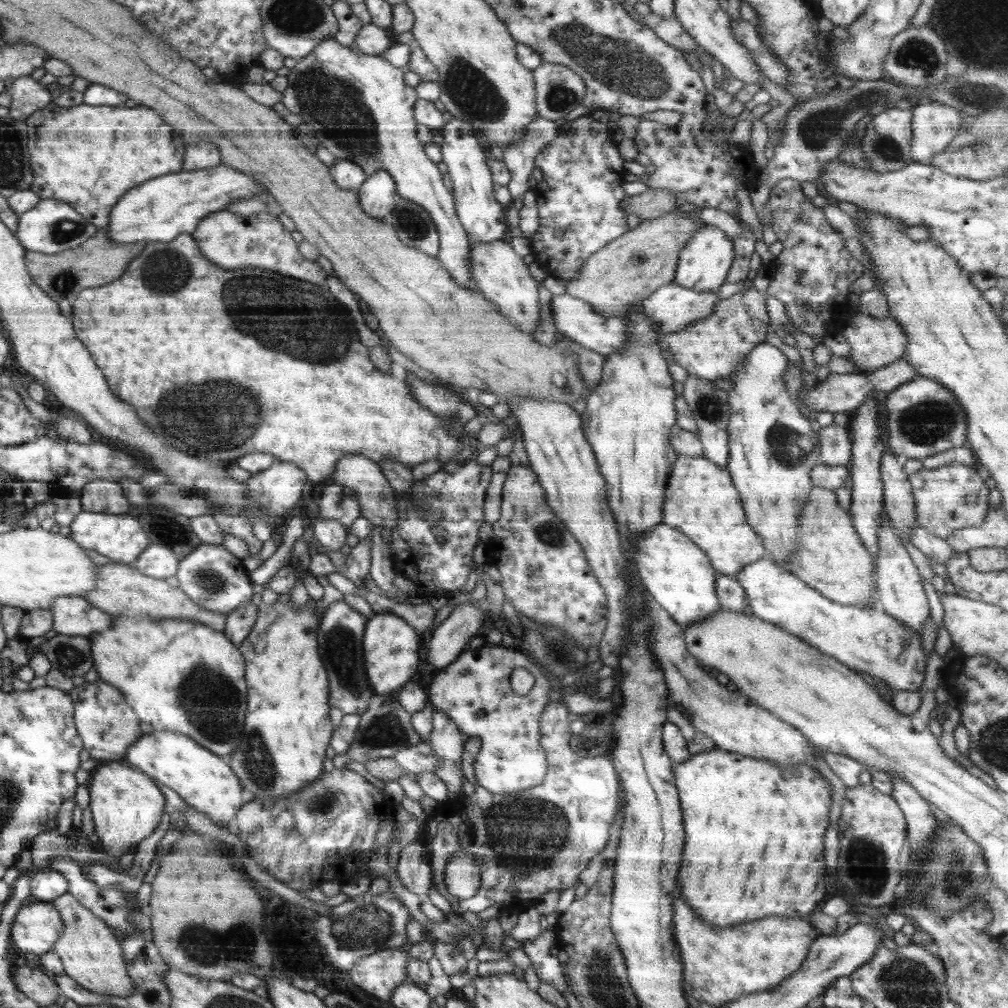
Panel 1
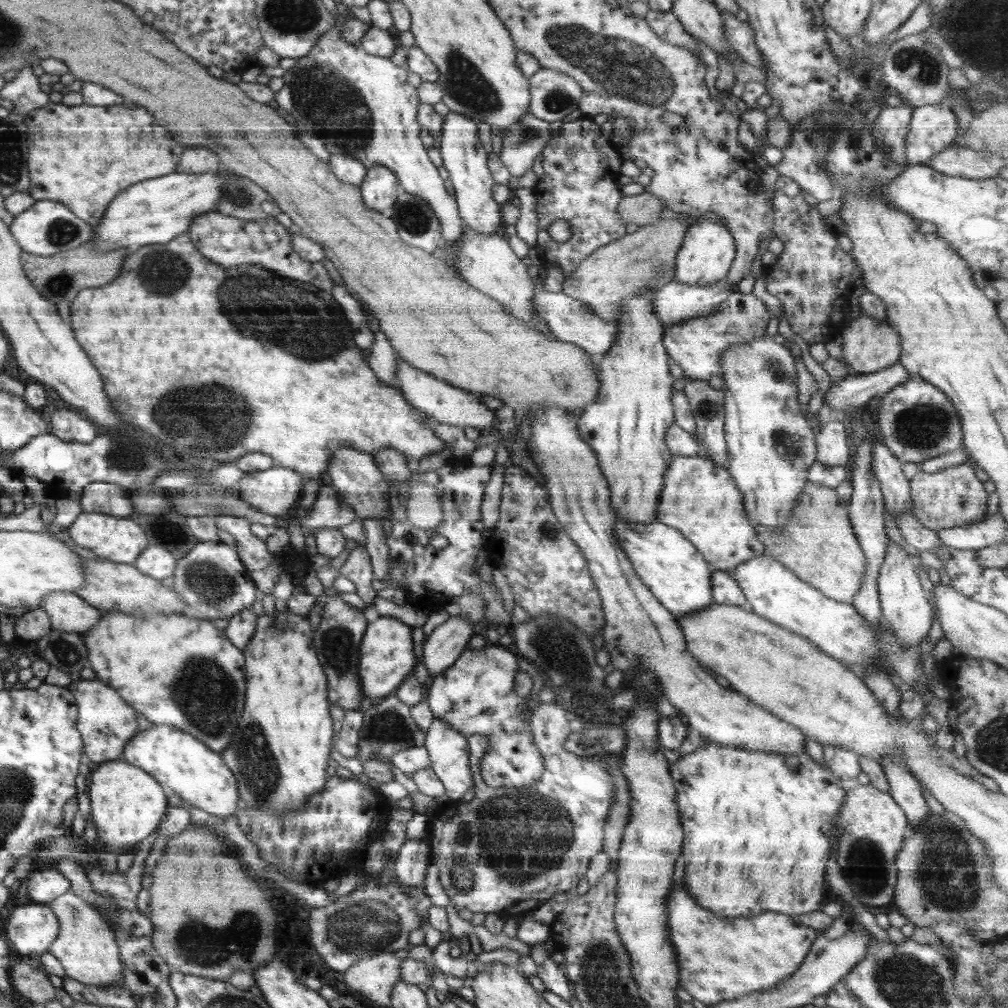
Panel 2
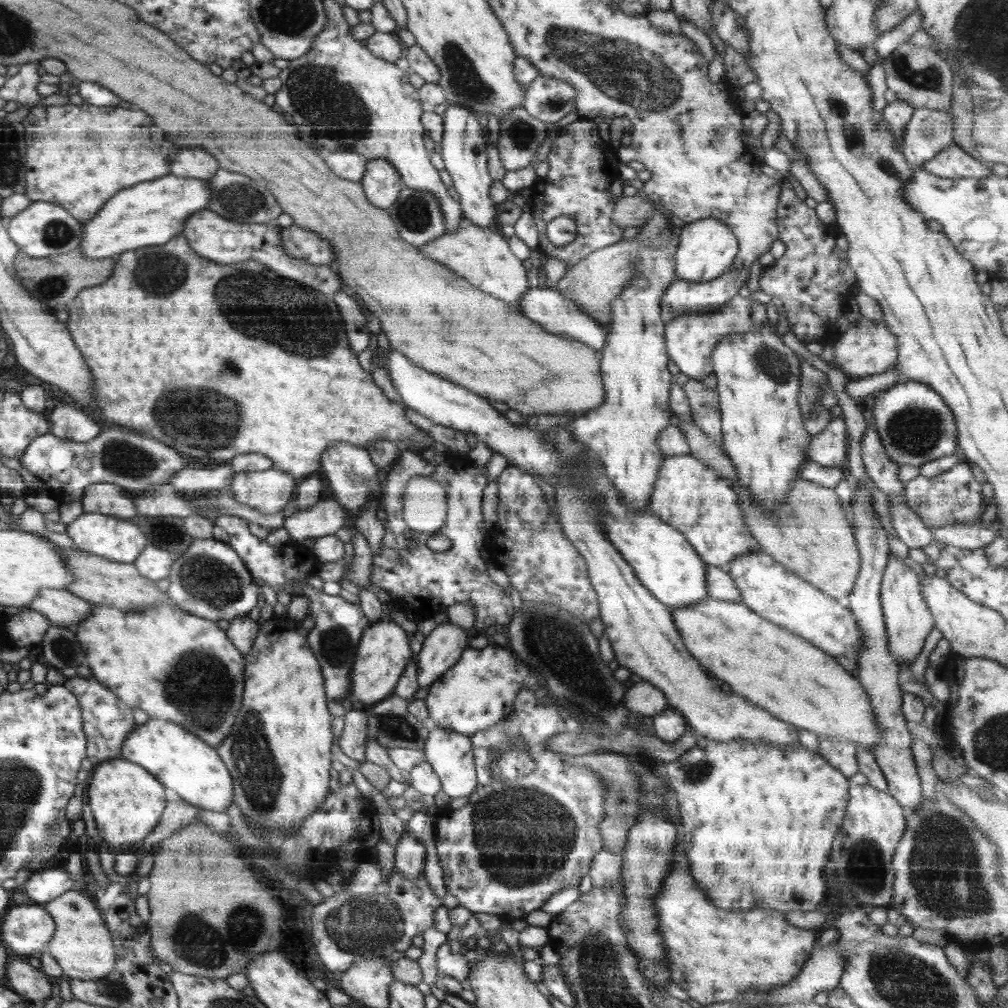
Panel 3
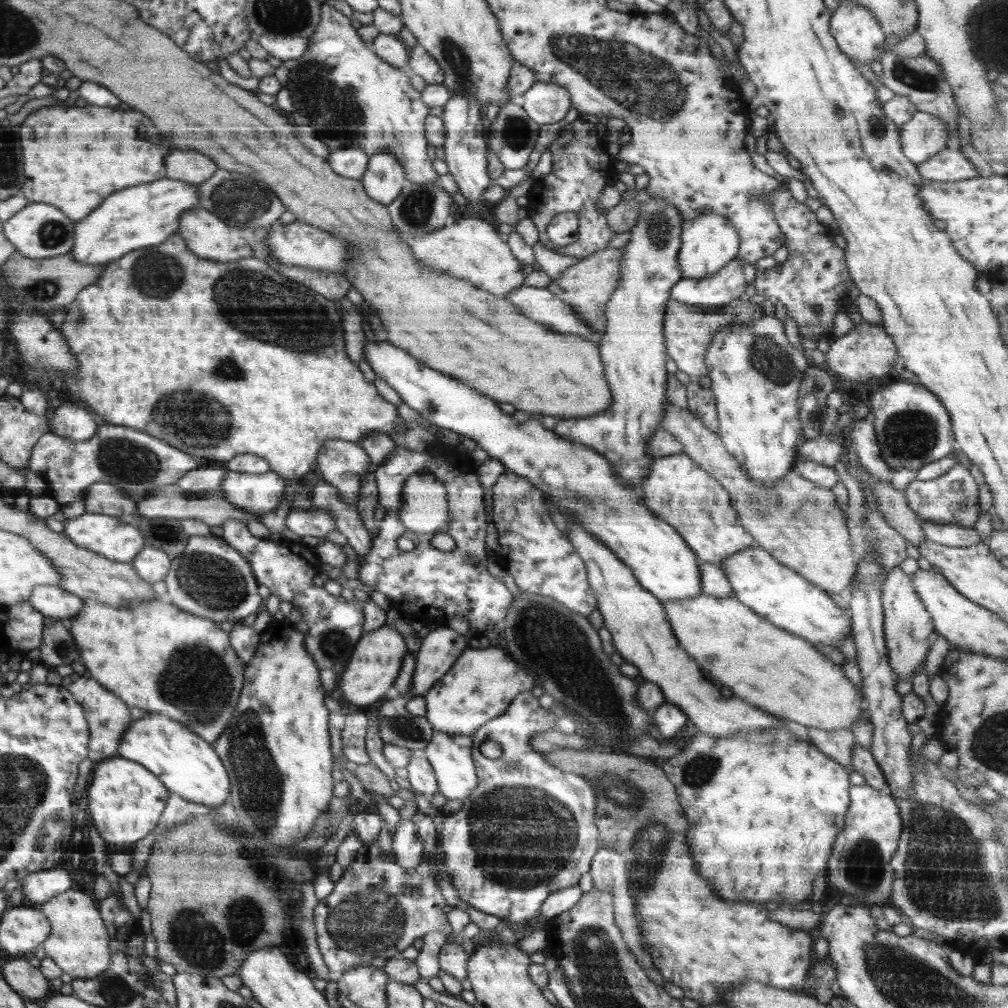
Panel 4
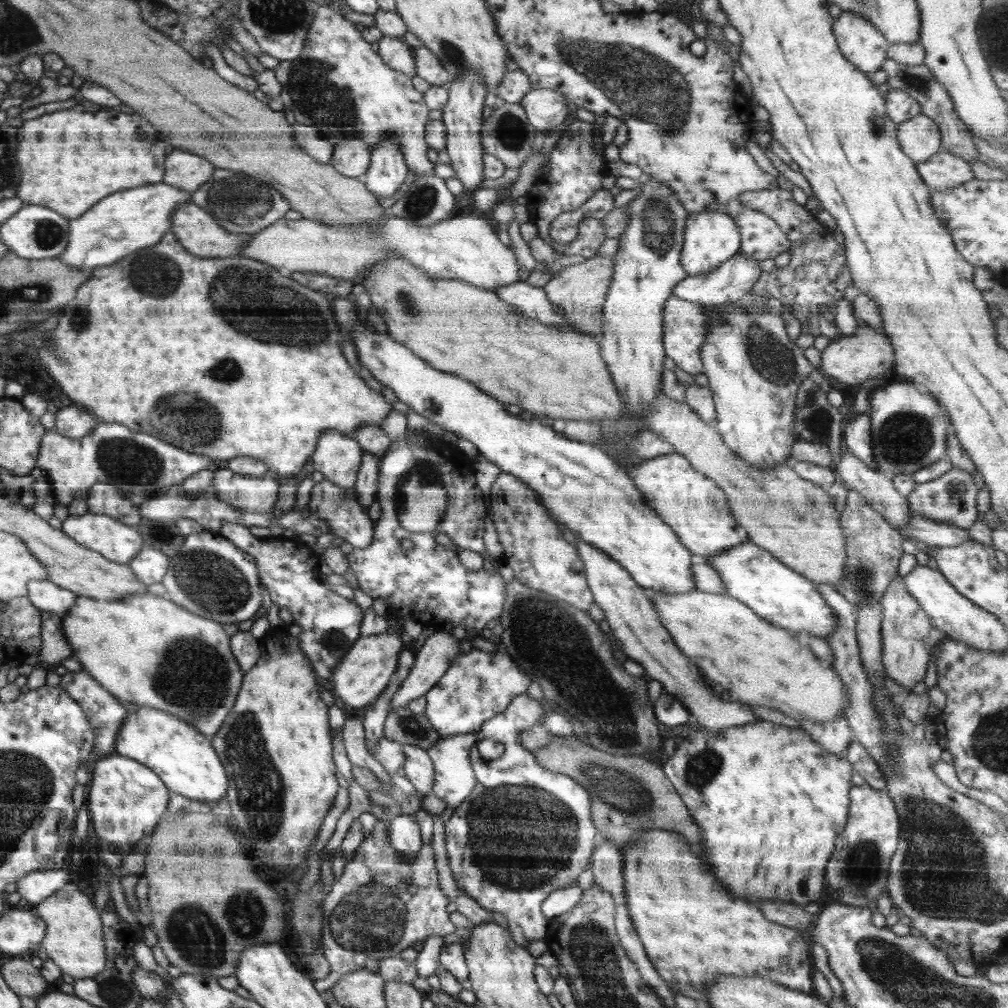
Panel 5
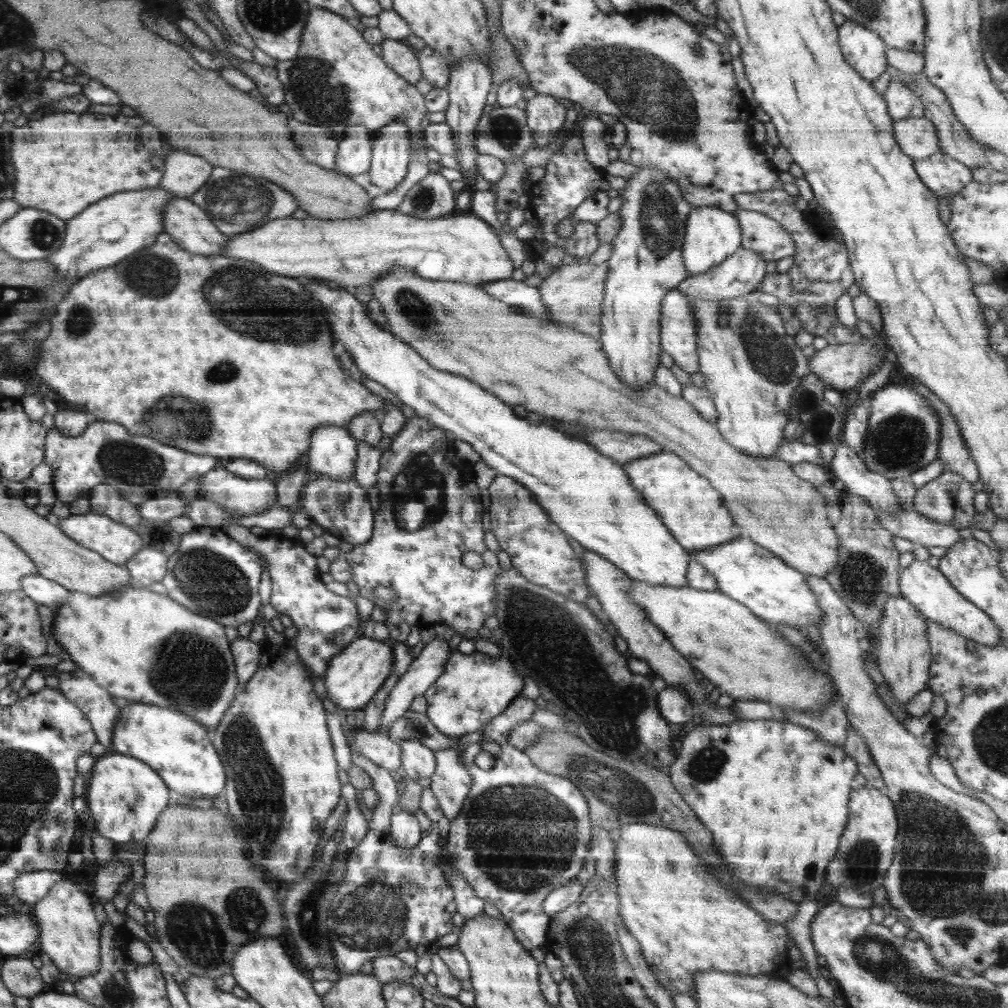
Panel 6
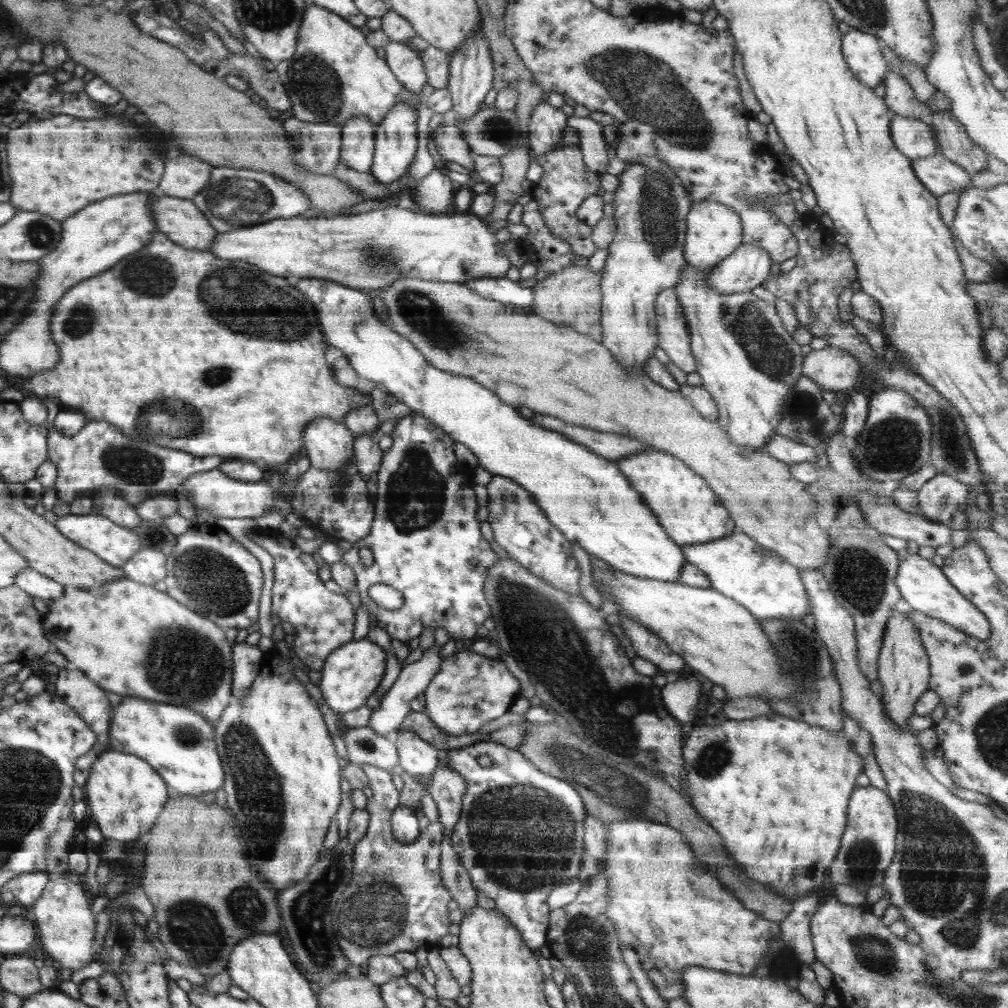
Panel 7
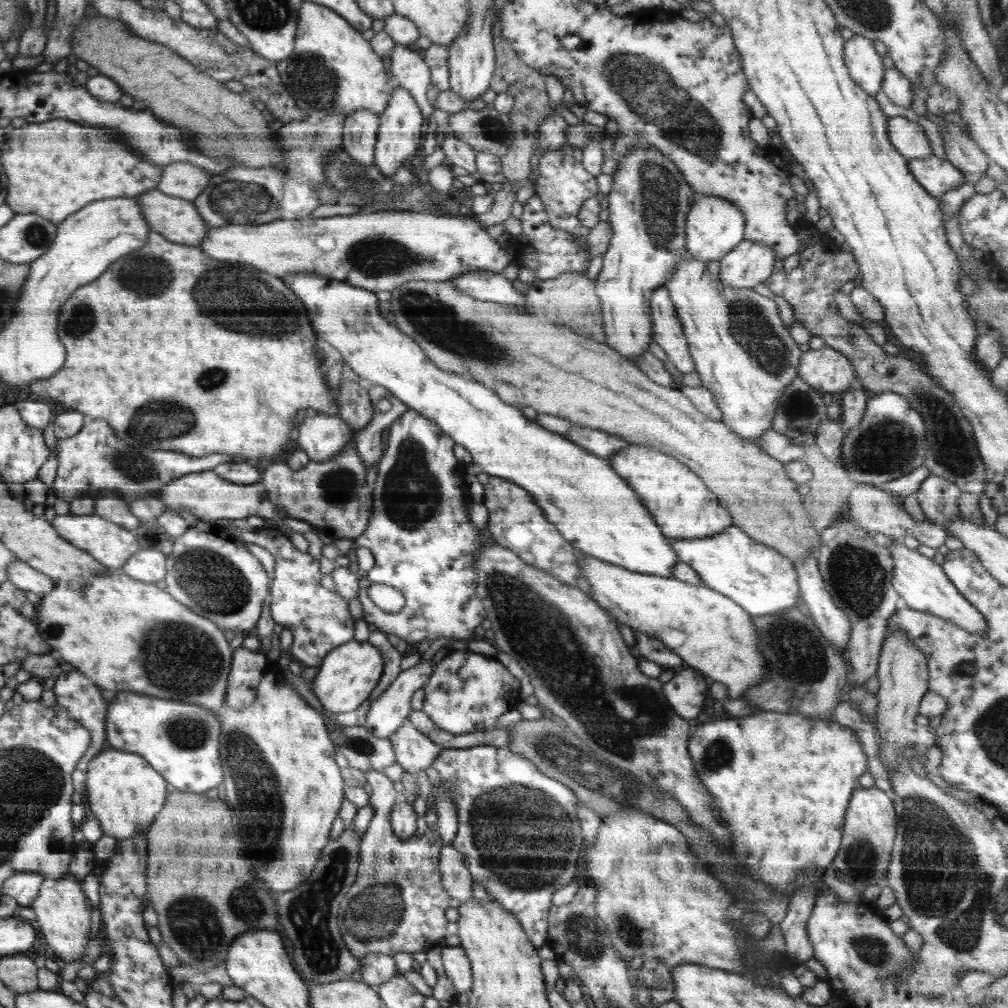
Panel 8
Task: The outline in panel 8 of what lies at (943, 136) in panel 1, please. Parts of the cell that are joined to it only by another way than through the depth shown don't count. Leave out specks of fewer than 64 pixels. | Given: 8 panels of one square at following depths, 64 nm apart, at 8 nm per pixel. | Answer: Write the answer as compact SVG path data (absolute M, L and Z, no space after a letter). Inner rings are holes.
M906 117L888 118L886 128L892 146L908 160L924 159L932 150L924 129Z

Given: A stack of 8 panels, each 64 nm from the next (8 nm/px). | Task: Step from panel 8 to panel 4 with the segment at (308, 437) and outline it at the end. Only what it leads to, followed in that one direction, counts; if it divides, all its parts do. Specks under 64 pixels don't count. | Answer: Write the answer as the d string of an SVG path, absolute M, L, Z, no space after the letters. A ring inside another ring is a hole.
M328 439L316 455L319 478L338 489L344 503L357 506L360 479L368 469L375 469L358 442Z

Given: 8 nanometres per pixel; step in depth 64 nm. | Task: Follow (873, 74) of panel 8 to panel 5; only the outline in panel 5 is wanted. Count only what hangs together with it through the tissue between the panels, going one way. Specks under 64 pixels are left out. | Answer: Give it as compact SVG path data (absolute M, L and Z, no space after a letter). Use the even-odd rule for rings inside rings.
M841 12L840 16L833 20L832 31L836 37L840 52L852 65L855 65L860 72L871 77L876 70L880 69L887 60L888 44L884 34L872 26L866 18L852 12Z

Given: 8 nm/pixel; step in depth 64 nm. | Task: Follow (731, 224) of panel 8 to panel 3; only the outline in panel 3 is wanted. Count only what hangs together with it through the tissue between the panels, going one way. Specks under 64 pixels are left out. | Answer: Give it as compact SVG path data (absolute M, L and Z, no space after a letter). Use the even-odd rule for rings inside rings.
M708 217L682 224L678 248L673 257L677 278L686 282L710 282L733 265L738 250L736 235L720 219Z

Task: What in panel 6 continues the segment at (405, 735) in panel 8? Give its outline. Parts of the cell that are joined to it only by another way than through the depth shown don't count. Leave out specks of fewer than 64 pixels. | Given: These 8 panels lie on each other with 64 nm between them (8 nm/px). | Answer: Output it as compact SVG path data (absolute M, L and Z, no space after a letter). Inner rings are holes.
M400 739L401 769L408 777L431 778L437 766L435 752L414 739Z

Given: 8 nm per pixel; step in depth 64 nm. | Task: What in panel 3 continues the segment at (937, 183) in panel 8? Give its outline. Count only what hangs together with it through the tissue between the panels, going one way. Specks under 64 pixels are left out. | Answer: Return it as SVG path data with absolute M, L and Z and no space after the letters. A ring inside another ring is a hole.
M952 144L942 149L932 160L920 167L938 178L982 178L992 172L992 165L984 159L966 154L962 148Z

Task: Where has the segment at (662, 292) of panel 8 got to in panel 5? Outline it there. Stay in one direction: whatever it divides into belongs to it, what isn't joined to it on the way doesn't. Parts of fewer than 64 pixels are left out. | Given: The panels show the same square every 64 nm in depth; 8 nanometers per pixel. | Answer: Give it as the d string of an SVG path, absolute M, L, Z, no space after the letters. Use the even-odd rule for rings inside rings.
M672 294L665 303L663 310L663 346L665 355L672 358L676 366L684 372L694 375L704 372L700 349L704 346L705 328L711 317L700 311L696 302L688 302Z

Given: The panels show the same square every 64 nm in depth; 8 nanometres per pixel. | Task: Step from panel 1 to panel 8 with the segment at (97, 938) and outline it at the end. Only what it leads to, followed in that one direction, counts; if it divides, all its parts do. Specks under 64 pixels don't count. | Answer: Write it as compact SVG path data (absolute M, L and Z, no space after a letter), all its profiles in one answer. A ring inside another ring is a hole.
M70 876L60 879L46 878L31 908L36 914L36 924L40 927L40 931L53 952L66 964L81 959L84 946L88 942L86 936L90 930L90 912L88 912L86 896L82 894L80 884L76 880L70 880Z

